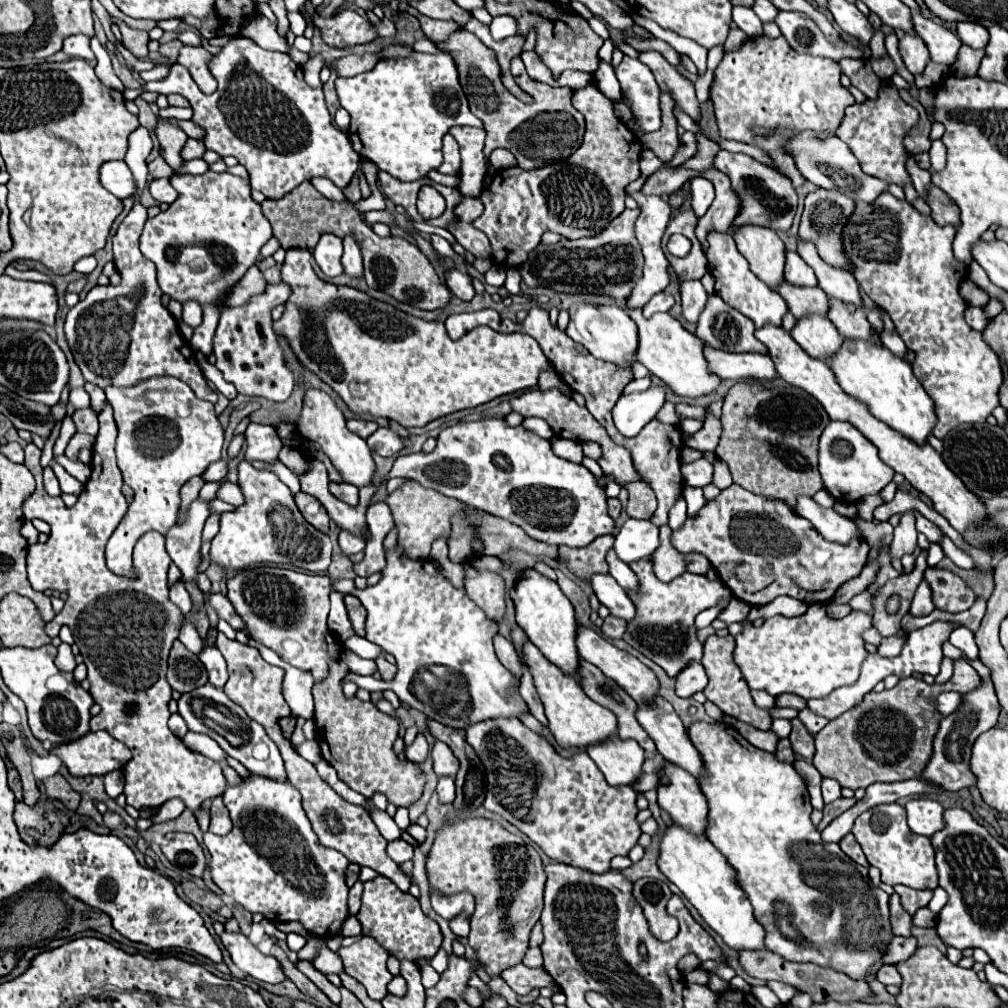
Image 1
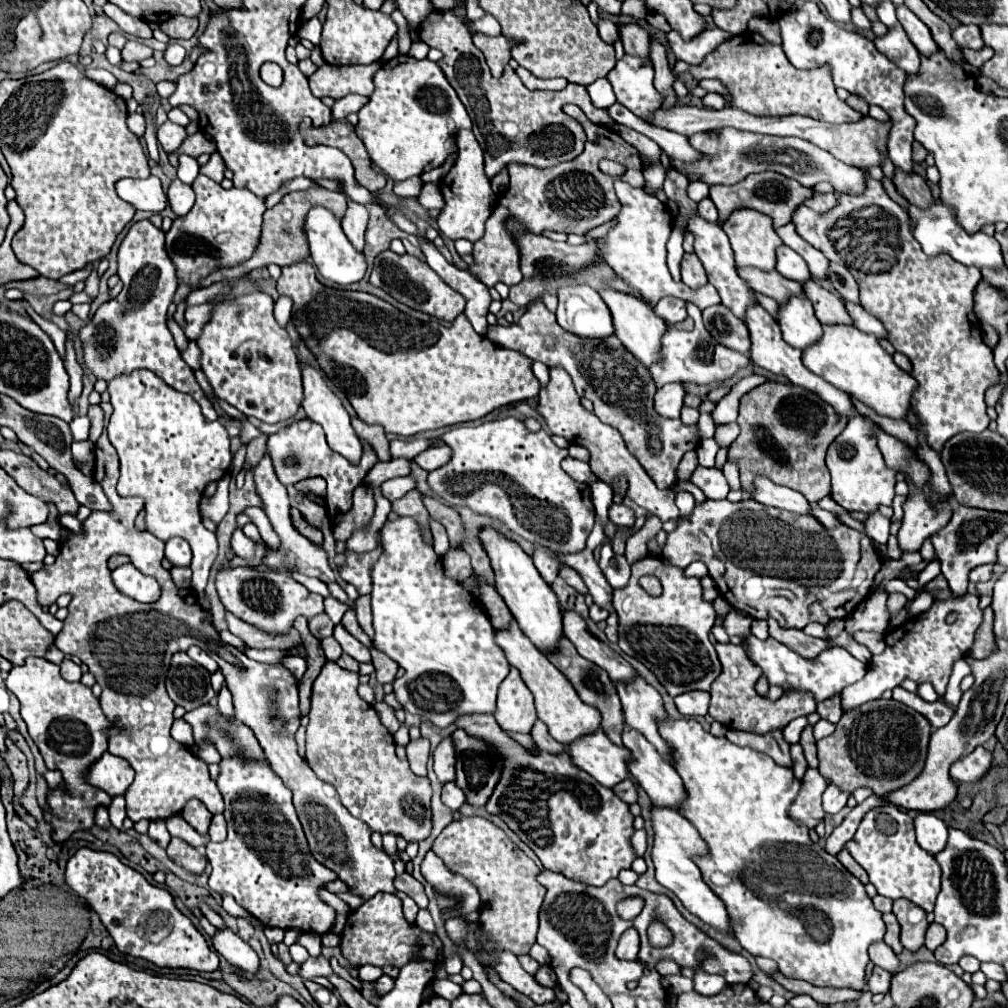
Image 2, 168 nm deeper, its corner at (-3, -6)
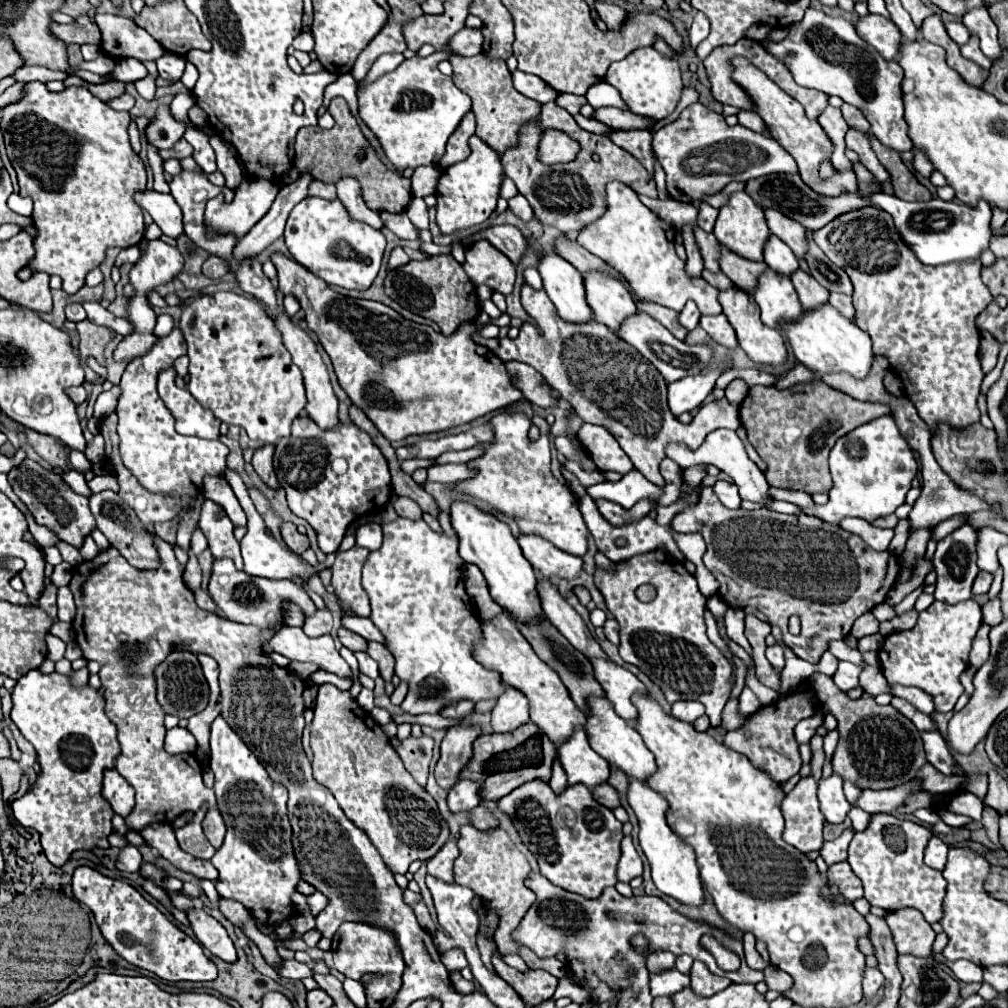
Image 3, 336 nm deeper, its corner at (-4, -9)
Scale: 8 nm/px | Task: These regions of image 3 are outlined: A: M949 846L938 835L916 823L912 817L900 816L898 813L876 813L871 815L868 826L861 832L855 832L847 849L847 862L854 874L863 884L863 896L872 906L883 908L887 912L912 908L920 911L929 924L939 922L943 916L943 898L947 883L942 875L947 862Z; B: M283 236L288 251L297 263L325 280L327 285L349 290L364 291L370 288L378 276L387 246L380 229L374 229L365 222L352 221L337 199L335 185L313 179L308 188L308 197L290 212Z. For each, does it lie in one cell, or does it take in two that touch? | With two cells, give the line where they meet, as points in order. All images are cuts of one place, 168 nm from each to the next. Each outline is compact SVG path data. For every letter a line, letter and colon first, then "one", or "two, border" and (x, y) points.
A: two, border (932, 834), (925, 844), (922, 858), (928, 865), (941, 871)
B: two, border (308, 196), (317, 196), (329, 200), (337, 199)

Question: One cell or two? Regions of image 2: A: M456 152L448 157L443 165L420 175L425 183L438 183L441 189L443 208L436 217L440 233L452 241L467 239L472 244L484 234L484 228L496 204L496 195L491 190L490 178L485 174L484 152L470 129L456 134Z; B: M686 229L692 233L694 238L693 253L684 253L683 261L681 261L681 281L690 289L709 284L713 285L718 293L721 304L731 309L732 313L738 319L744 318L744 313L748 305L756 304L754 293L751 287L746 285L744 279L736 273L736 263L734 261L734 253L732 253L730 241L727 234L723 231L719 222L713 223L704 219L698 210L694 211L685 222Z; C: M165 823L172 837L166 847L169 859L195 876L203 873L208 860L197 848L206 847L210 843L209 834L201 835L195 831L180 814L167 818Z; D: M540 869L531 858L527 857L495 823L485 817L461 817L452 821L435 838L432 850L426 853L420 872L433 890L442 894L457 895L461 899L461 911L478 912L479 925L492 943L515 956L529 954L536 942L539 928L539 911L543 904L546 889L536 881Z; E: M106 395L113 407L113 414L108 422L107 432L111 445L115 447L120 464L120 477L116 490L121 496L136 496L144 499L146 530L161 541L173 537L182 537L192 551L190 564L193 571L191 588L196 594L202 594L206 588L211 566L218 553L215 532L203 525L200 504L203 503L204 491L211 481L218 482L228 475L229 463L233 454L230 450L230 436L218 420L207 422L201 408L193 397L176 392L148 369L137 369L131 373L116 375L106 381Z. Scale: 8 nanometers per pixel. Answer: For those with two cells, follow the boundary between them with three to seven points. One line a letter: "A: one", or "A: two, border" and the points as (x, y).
A: two, border (455, 153), (454, 162), (438, 182)
B: two, border (695, 252), (702, 267), (708, 281)
C: two, border (172, 838), (181, 838), (196, 848)
D: two, border (431, 850), (453, 872), (464, 876), (476, 888), (480, 900), (478, 911)
E: one

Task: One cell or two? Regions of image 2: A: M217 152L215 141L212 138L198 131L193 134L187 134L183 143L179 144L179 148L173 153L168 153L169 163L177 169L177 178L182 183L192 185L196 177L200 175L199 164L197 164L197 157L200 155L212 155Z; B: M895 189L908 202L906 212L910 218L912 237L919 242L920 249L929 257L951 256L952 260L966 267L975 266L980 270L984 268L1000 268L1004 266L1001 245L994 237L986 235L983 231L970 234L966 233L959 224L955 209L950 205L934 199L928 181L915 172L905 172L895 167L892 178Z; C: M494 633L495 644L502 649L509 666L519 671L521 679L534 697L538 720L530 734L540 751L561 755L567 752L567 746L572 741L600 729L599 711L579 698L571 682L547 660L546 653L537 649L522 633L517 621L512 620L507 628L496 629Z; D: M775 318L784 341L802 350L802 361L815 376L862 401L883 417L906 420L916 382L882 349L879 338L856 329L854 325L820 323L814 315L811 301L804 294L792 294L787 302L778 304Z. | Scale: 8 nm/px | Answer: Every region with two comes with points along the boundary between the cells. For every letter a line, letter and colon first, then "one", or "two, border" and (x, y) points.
A: two, border (195, 159), (183, 153), (177, 158), (176, 167)
B: two, border (934, 199), (929, 205), (925, 206), (909, 204)
C: two, border (538, 720), (546, 726), (548, 732), (554, 738), (566, 747)
D: two, border (822, 324), (819, 337), (802, 350)

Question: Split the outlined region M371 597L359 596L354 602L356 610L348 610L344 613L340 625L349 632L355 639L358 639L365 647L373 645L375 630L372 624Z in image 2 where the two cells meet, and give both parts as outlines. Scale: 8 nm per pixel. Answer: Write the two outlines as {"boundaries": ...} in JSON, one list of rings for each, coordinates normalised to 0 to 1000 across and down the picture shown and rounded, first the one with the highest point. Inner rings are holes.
{"boundaries":[[[[356,591],[351,597],[353,600],[353,616],[356,617],[357,624],[366,632],[368,637],[371,637],[372,625],[369,619],[369,604],[368,604],[368,592]]],[[[345,605],[341,608],[337,620],[340,620],[340,623],[346,627],[346,629],[352,634],[355,634],[358,639],[362,642],[367,643],[370,640],[370,637],[366,635],[366,632],[357,624],[356,617],[353,616],[353,607]]]]}

